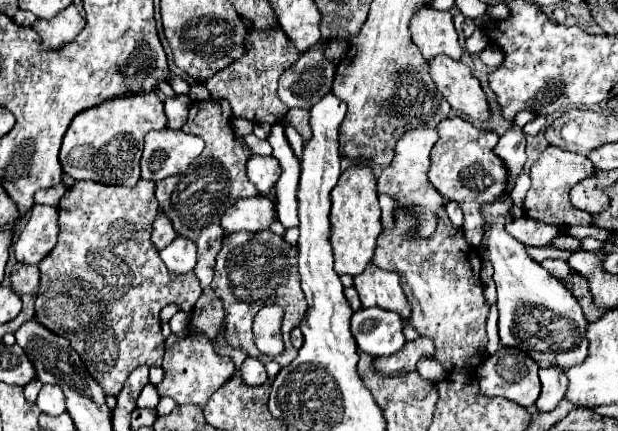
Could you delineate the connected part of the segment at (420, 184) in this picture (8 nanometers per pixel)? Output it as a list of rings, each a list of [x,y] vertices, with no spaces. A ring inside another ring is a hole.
[[[436,128],[408,130],[408,134],[404,134],[396,144],[396,154],[394,154],[392,164],[378,178],[378,190],[382,194],[388,194],[388,196],[392,196],[394,200],[400,200],[400,202],[420,202],[414,210],[416,210],[416,216],[418,216],[418,222],[420,222],[418,234],[422,238],[432,234],[432,230],[436,228],[436,210],[440,206],[444,206],[444,198],[436,192],[436,188],[428,180],[430,150],[436,144],[436,140],[438,140]]]

